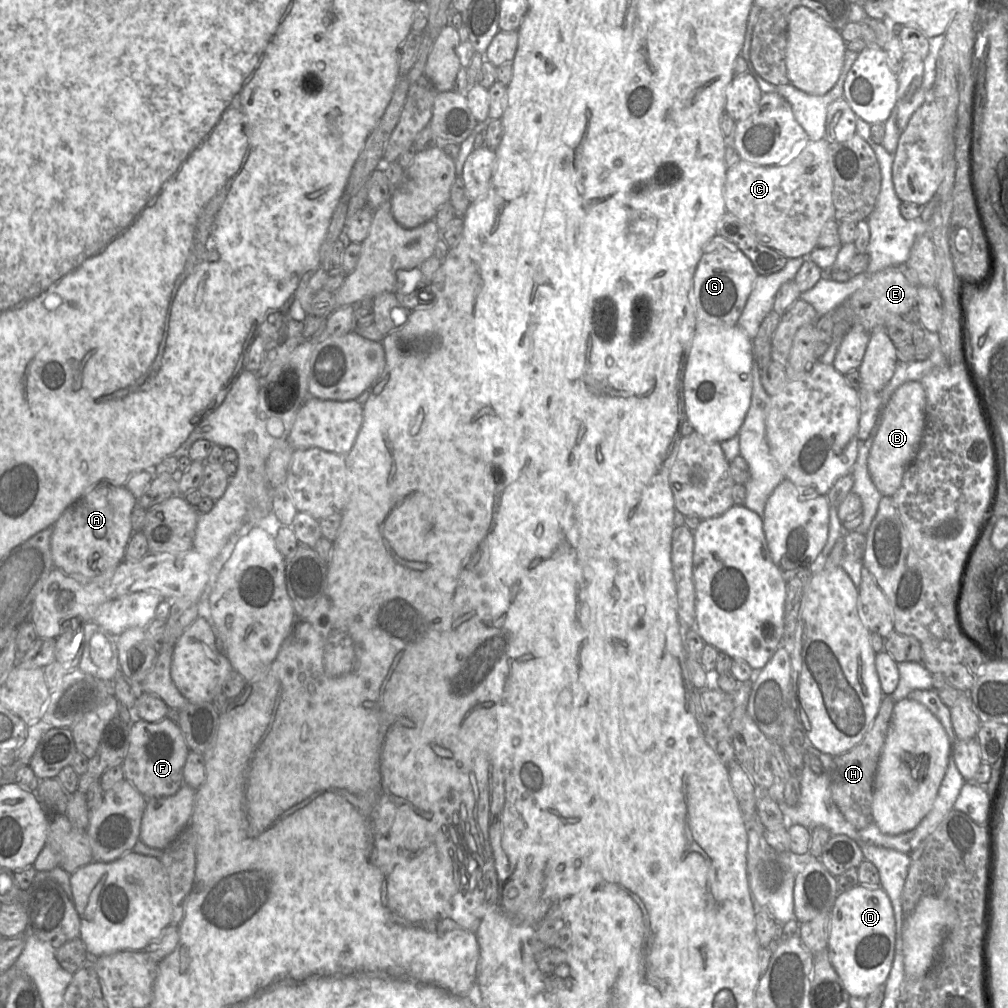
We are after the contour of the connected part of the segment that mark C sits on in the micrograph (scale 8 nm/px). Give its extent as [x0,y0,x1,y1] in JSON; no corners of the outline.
[723,138,835,258]

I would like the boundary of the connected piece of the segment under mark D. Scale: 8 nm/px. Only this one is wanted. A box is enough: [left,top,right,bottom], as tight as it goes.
[827,884,896,998]

